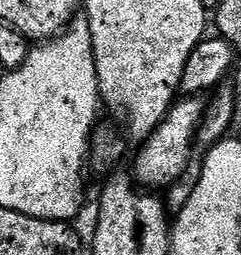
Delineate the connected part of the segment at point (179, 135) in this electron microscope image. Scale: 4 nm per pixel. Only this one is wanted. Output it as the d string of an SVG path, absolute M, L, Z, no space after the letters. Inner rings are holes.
M189 95L178 100L170 109L161 126L148 137L140 146L137 153L137 162L131 170L136 184L148 187L150 190L168 190L175 182L181 180L181 176L187 171L187 167L194 160L193 149L197 134L203 124L203 118L207 112L207 105L200 96Z

